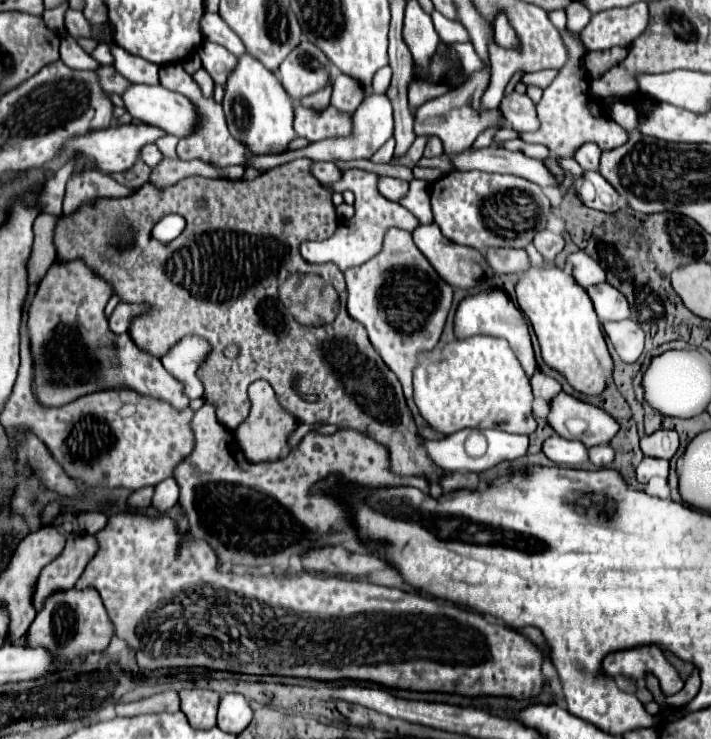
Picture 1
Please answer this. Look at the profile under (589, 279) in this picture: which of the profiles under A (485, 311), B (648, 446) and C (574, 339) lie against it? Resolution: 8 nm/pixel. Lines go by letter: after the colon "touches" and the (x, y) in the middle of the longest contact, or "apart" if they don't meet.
A: apart
B: apart
C: touches (577, 283)

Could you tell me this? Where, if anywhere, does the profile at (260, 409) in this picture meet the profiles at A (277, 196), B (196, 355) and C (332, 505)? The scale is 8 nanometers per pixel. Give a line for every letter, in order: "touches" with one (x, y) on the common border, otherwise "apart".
A: touches (275, 396)
B: apart
C: touches (255, 461)

